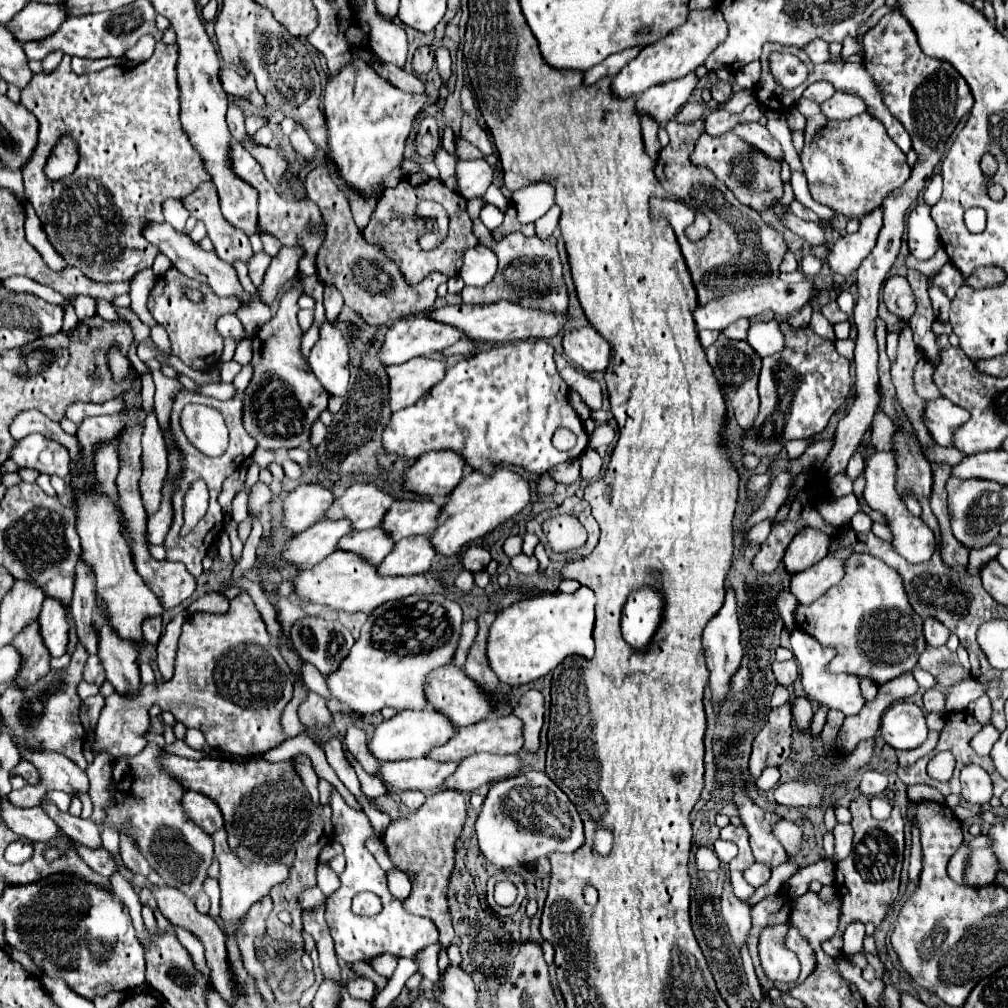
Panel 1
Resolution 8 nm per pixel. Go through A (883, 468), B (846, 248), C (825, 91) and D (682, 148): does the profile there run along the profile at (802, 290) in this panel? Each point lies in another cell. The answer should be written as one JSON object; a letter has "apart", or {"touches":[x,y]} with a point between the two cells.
{"A":"apart","B":"apart","C":"apart","D":{"touches":[738,290]}}

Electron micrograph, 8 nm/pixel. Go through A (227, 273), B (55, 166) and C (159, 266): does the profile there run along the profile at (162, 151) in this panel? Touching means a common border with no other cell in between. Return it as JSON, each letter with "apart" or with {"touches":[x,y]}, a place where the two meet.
{"A":{"touches":[144,237]},"B":{"touches":[51,154]},"C":{"touches":[154,259]}}

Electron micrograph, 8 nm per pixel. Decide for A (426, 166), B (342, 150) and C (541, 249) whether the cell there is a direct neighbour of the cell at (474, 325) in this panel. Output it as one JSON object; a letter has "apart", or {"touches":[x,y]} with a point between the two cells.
{"A":"apart","B":"apart","C":{"touches":[516,302]}}

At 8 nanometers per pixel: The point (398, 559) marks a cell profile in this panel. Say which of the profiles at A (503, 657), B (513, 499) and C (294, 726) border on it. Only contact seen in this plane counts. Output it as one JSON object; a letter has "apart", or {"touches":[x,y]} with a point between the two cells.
{"A":"apart","B":{"touches":[433,545]},"C":"apart"}

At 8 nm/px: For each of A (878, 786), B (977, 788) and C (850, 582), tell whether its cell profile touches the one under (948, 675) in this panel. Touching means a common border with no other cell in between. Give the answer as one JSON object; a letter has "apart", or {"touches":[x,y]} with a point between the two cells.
{"A":"apart","B":"apart","C":{"touches":[921,653]}}

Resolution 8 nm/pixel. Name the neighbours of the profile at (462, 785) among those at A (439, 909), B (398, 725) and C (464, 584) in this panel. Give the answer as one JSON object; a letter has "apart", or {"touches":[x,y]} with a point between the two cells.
{"A":{"touches":[456,790]},"B":"apart","C":"apart"}

